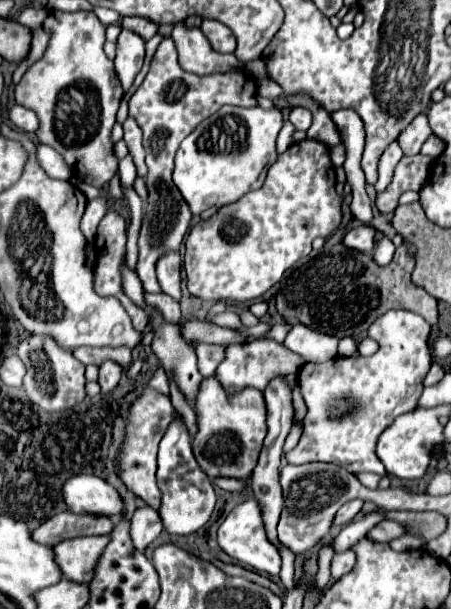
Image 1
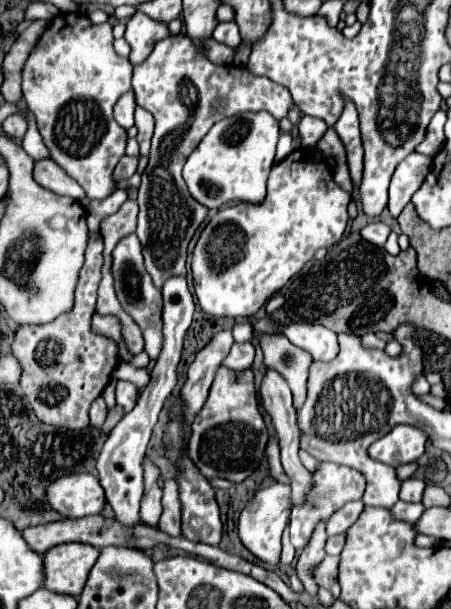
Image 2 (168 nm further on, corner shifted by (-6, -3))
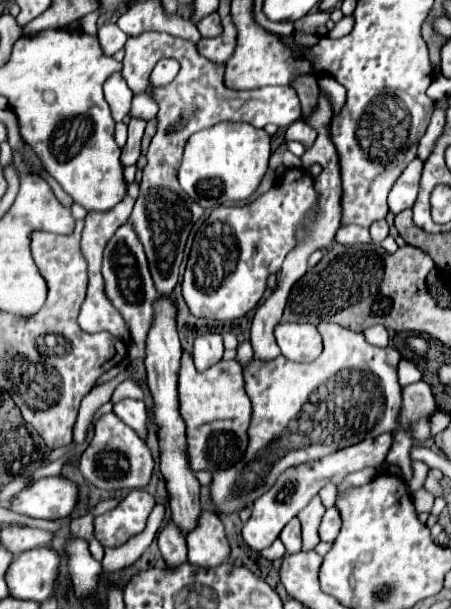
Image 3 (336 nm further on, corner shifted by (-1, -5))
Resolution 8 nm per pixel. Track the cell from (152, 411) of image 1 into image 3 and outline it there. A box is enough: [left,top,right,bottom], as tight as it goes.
[157,522,187,570]

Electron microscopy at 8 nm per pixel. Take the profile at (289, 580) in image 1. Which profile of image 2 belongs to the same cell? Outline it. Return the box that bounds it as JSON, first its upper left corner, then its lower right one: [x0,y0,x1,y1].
[282,530,296,566]

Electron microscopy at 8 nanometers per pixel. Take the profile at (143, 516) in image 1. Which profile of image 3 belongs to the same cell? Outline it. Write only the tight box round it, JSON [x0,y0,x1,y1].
[79,412,153,490]

